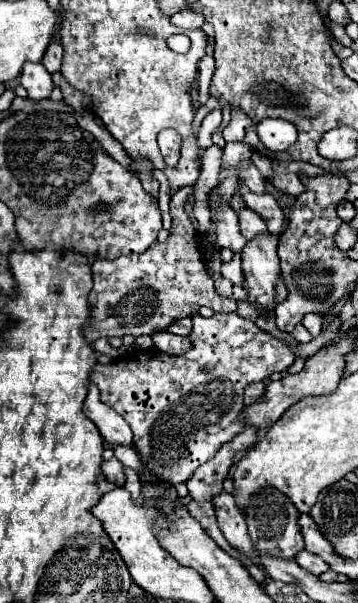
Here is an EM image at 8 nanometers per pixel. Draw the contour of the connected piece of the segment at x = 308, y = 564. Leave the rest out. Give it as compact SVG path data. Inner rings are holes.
M301 550L301 552L297 552L299 556L295 558L305 570L309 570L309 572L313 572L315 576L321 576L329 566L317 556L317 554L309 554L307 550Z

